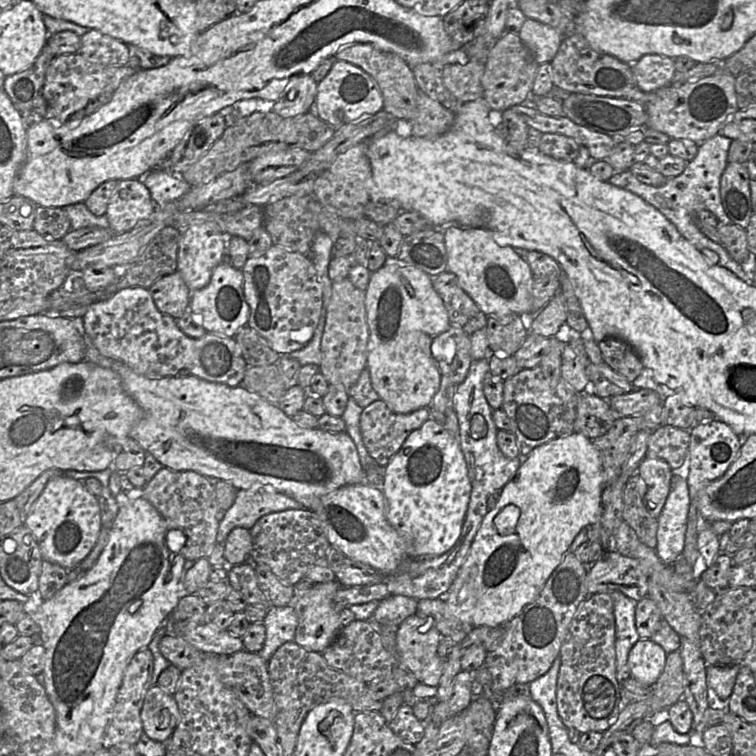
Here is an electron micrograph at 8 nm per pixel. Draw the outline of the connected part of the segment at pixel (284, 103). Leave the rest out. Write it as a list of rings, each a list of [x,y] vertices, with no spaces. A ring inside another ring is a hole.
[[[310,74],[292,80],[281,94],[283,96],[273,103],[272,111],[283,118],[314,113],[317,85]]]

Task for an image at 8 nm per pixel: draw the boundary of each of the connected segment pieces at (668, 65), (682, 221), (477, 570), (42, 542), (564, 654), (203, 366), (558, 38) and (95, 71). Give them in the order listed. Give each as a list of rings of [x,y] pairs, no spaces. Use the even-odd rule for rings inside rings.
[[[646,54],[633,64],[636,86],[645,93],[668,86],[675,72],[674,59],[658,54]]]
[[[716,134],[702,144],[698,144],[699,147],[696,156],[691,161],[687,162],[684,171],[680,175],[668,179],[664,185],[659,187],[639,181],[629,170],[621,173],[614,173],[608,182],[614,186],[632,192],[655,207],[673,223],[678,232],[699,251],[704,248],[711,249],[719,256],[718,265],[727,268],[743,282],[753,286],[753,280],[748,278],[741,265],[730,256],[721,244],[706,237],[695,224],[695,218],[698,217],[698,212],[700,210],[710,211],[719,222],[725,225],[733,224],[725,213],[720,197],[720,181],[728,163],[727,158],[731,142],[732,139],[721,134]]]
[[[573,432],[568,436],[557,438],[535,447],[527,456],[523,456],[523,460],[516,474],[501,489],[495,507],[488,510],[487,514],[484,516],[471,544],[466,560],[460,567],[453,583],[447,593],[439,598],[444,599],[452,614],[465,624],[474,627],[502,627],[539,596],[546,581],[561,563],[564,555],[569,551],[569,547],[578,533],[586,526],[601,524],[603,514],[603,506],[601,503],[602,491],[602,464],[600,454],[592,441],[586,436]]]
[[[54,476],[32,505],[24,525],[33,533],[44,560],[73,570],[89,555],[99,538],[102,522],[98,497],[82,481]]]
[[[599,593],[587,596],[587,598],[579,605],[568,628],[565,640],[562,643],[559,657],[561,659],[561,666],[558,674],[556,698],[557,698],[557,711],[562,722],[568,729],[575,729],[579,731],[581,734],[592,731],[604,733],[617,721],[617,718],[620,713],[620,701],[621,701],[620,684],[616,678],[614,606],[612,597],[609,593]]]
[[[126,287],[114,295],[88,305],[78,322],[87,342],[111,359],[127,364],[134,372],[152,378],[175,377],[181,370],[209,382],[242,386],[247,369],[234,337],[207,332],[201,338],[191,338],[177,326],[176,320],[162,313],[149,290]]]
[[[526,18],[517,34],[538,64],[550,63],[563,38],[555,28],[531,18]]]
[[[79,52],[54,57],[47,68],[42,88],[42,97],[48,105],[44,119],[50,123],[65,123],[72,114],[102,94],[113,94],[135,72],[128,65],[116,67],[90,61]]]

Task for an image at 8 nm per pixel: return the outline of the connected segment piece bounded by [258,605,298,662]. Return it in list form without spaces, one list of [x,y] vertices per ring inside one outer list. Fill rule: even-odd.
[[[291,605],[271,606],[267,610],[263,623],[266,627],[266,640],[263,649],[258,654],[268,662],[280,646],[294,641],[298,617]]]

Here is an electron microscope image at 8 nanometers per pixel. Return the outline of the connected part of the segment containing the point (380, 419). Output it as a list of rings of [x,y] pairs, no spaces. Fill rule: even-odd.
[[[382,399],[376,400],[363,408],[360,416],[363,442],[377,464],[385,467],[409,434],[429,418],[428,408],[400,414],[393,412]]]

